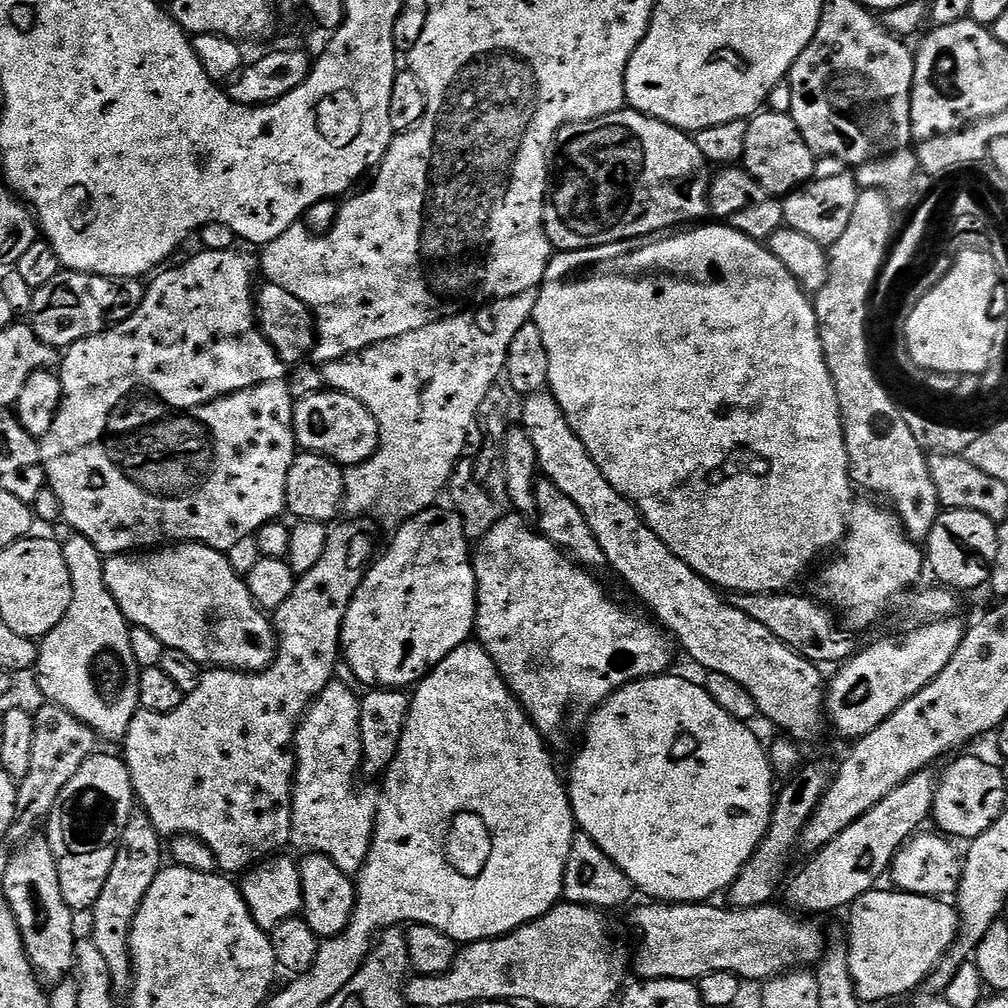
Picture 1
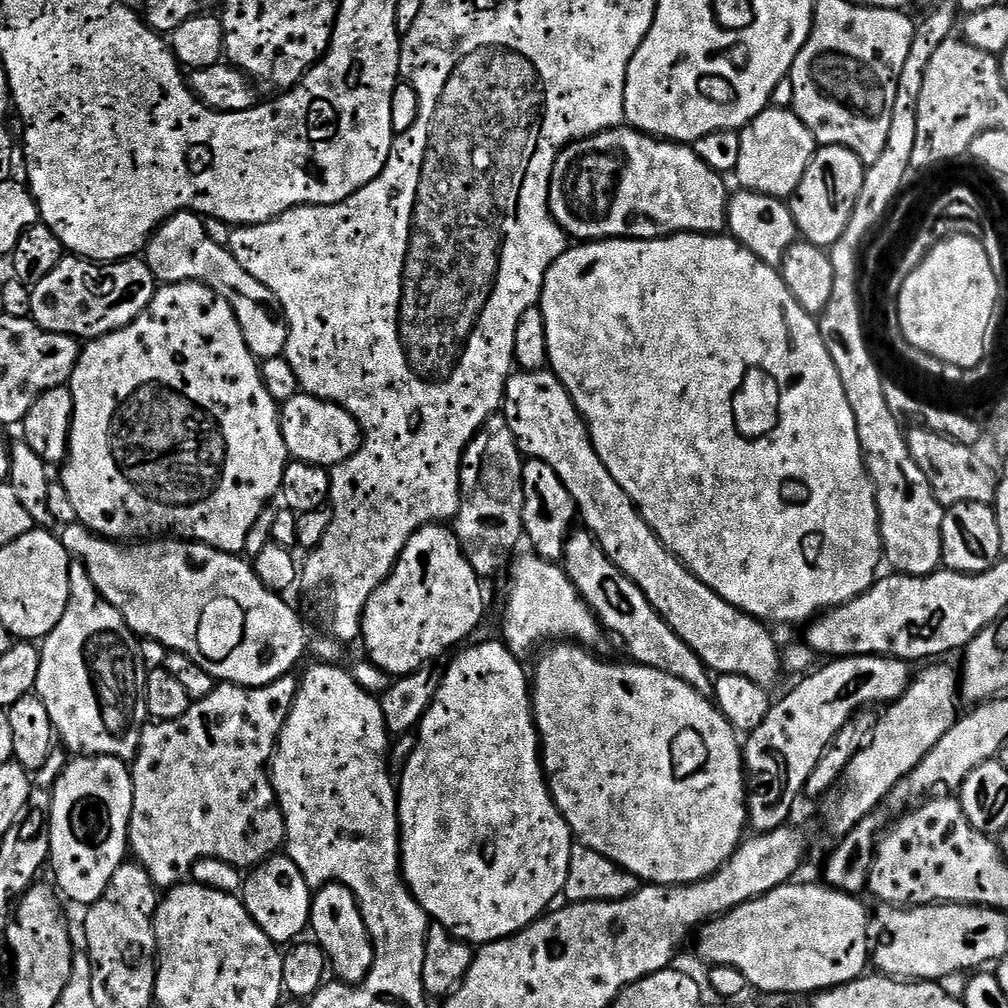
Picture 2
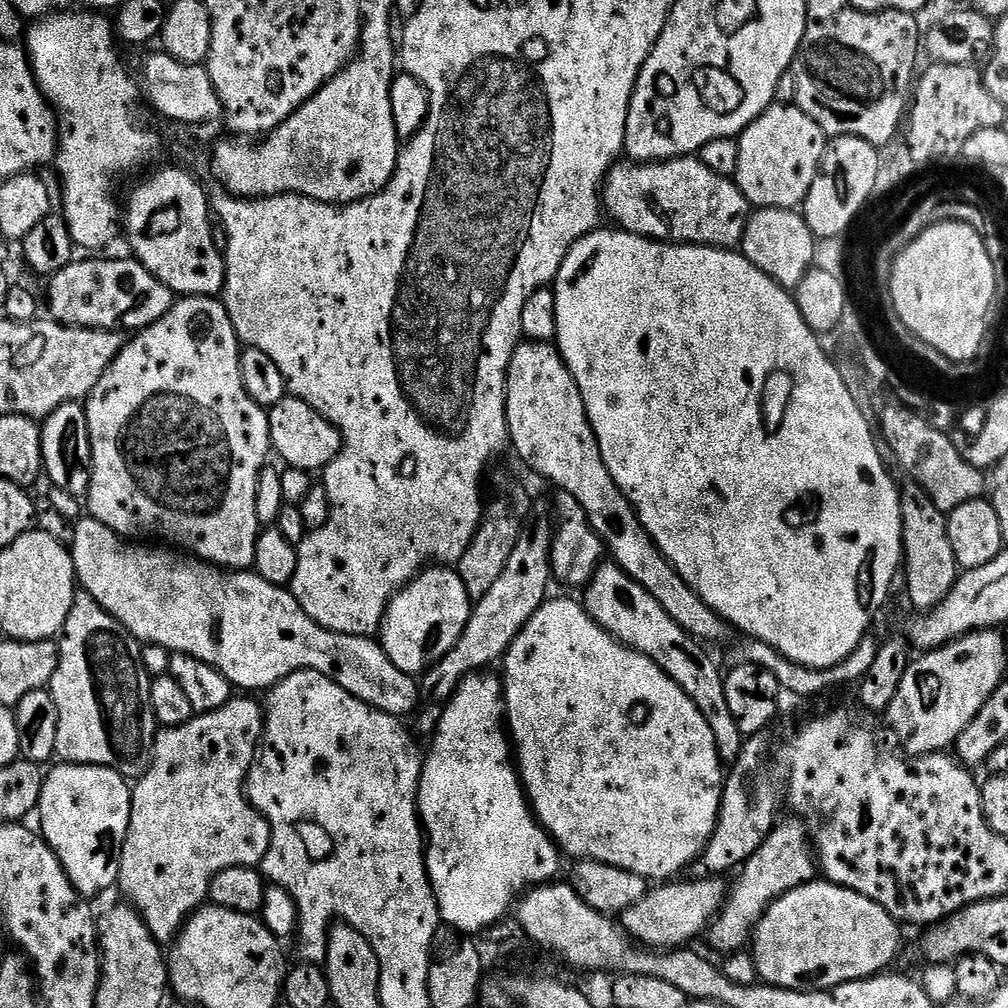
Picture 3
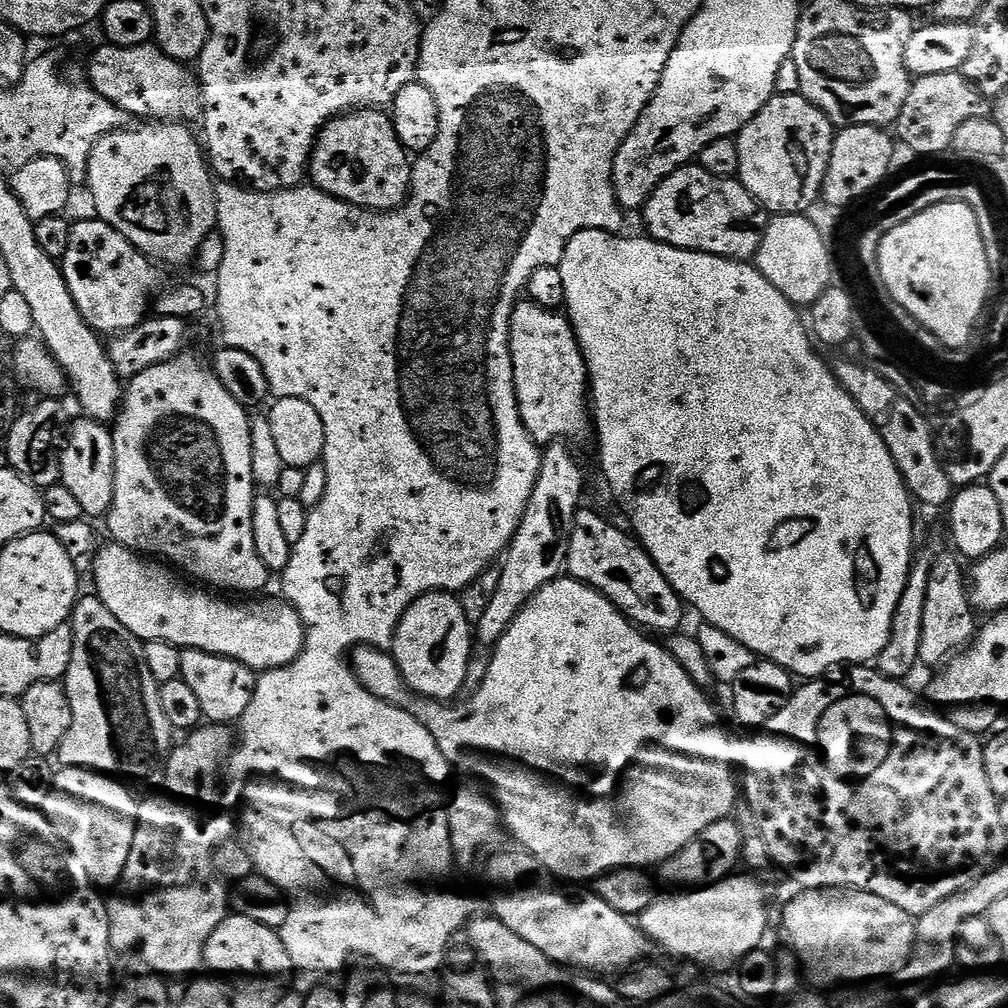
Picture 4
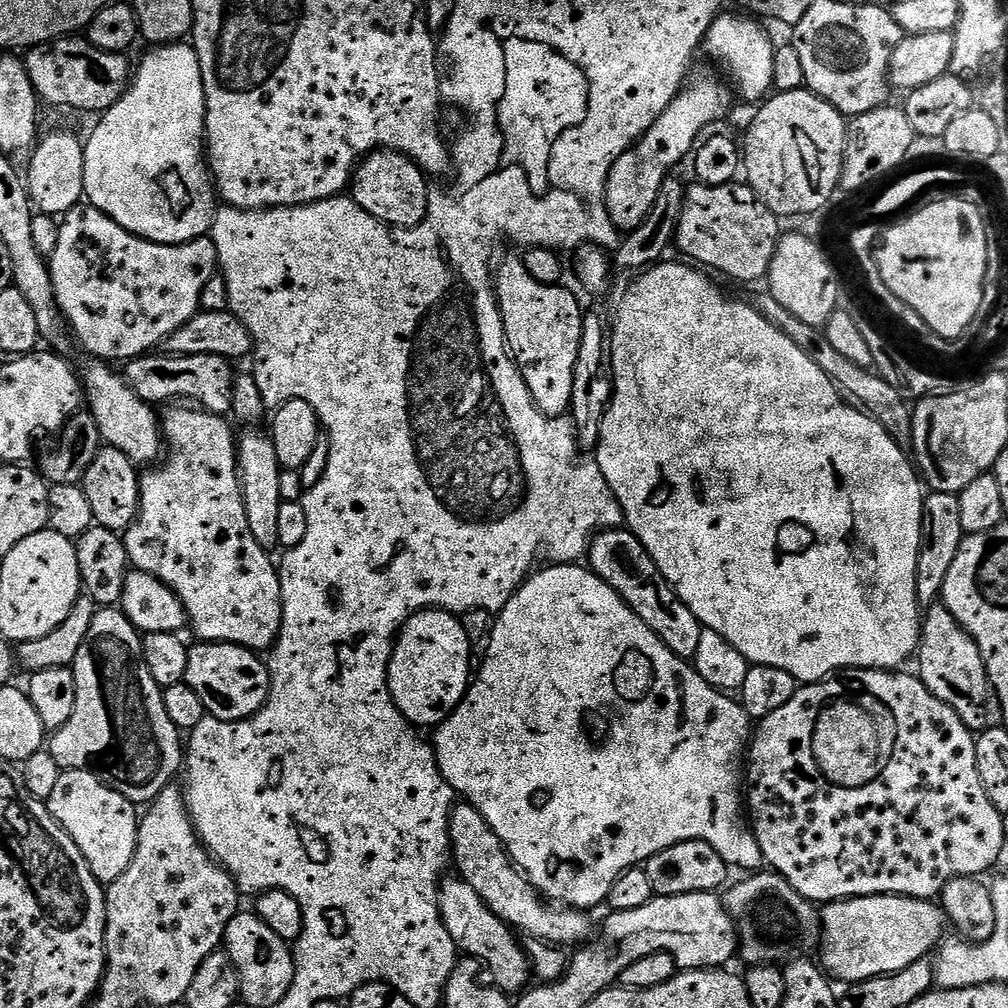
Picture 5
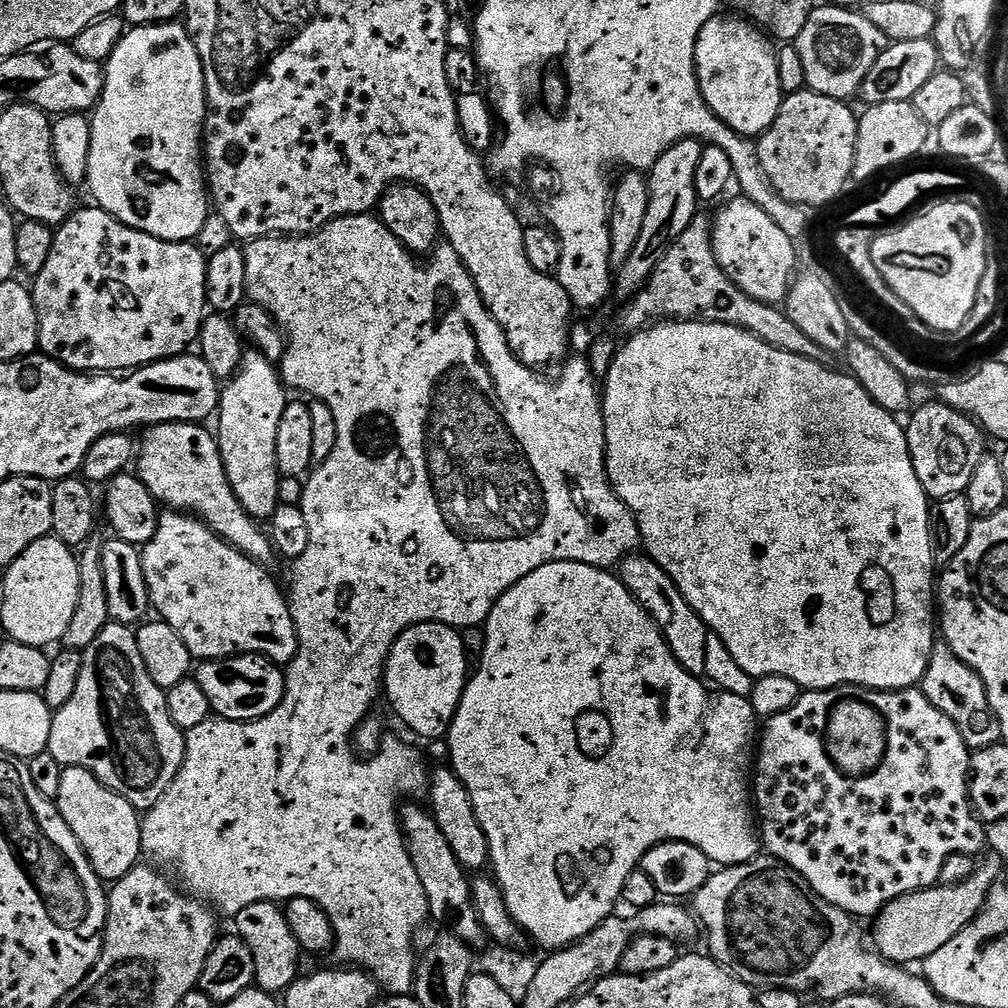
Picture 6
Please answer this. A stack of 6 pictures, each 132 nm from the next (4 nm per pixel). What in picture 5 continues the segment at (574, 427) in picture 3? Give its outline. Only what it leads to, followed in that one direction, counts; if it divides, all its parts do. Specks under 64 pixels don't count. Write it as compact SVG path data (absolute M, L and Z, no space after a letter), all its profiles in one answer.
M523 259L508 260L504 265L497 267L494 272L494 287L496 290L496 301L500 307L500 317L504 319L504 342L508 346L508 355L512 361L516 363L517 370L522 374L522 378L526 382L526 386L530 390L530 394L534 398L534 402L538 406L538 410L544 416L560 418L571 409L572 395L574 394L574 362L578 362L578 346L582 342L582 326L584 325L585 313L580 312L580 304L576 301L576 296L572 292L567 292L564 286L560 284L539 284L534 282L534 278L530 278L530 273L526 271Z

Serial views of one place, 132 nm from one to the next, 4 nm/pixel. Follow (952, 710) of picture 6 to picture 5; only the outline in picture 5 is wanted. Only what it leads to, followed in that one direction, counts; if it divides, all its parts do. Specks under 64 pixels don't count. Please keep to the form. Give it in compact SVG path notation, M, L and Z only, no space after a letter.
M937 602L923 613L919 660L918 675L930 694L953 708L972 733L979 734L1001 723L1000 700L992 691L992 679L988 676L982 650L978 650L978 642L974 642L971 634L961 626L958 618L954 618L954 614L950 614L943 603Z

